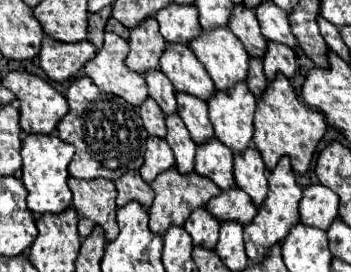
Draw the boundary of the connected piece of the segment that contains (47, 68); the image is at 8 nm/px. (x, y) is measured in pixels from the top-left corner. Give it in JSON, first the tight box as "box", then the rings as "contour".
{"box":[41,37,97,83],"contour":[[[43,37],[41,45],[41,69],[47,73],[51,81],[63,83],[67,79],[77,77],[79,69],[93,59],[97,49],[89,41],[81,43],[61,43],[51,37]]]}

